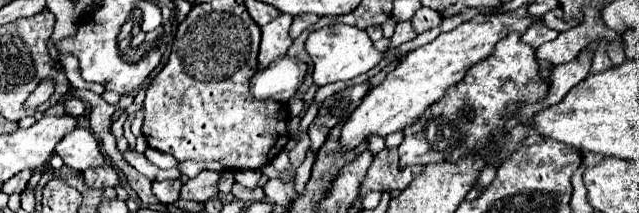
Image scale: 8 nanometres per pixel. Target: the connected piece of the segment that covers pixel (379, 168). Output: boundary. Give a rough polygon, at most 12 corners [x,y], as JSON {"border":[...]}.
{"border":[[397,147],[383,149],[361,185],[369,191],[405,189],[423,165],[399,167]]}

